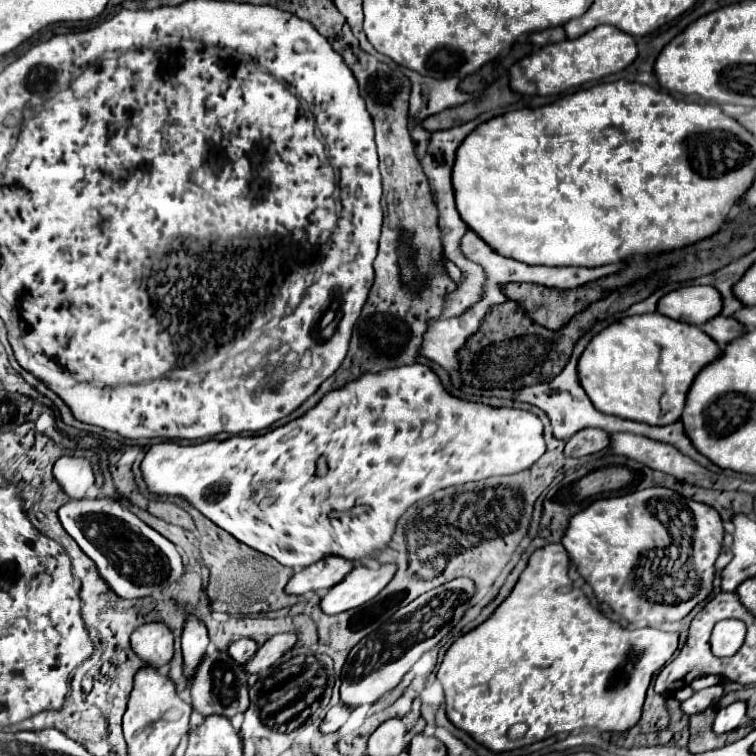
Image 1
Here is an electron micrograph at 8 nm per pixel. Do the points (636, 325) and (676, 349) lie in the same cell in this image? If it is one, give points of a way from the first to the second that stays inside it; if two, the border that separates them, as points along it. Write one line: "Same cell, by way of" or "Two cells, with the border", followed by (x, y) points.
Same cell, by way of (658, 329)

